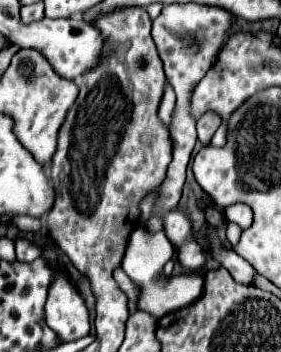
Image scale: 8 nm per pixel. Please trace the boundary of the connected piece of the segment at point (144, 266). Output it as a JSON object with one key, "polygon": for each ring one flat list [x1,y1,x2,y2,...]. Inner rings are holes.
{"polygon":[[135,229,129,237,129,245,123,257,125,275,139,287,137,311,145,311,155,319,161,319,165,313,173,313,175,309,183,309,201,297,203,293,203,275,201,273,185,273,163,277,163,265,173,257,173,245,169,243,163,231,159,233,143,233,143,229]]}

